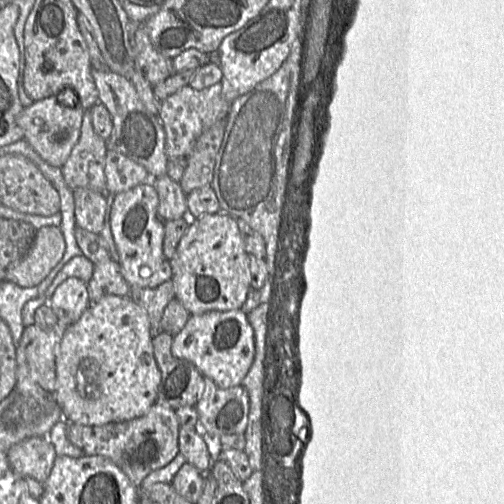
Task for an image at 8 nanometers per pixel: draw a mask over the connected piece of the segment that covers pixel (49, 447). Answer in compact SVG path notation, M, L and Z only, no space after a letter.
M47 437L26 438L7 452L9 465L17 475L33 478L41 484L49 477L56 457L55 448Z

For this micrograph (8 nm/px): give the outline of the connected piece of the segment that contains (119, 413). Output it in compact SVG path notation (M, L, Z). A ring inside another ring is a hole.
M106 295L98 302L90 304L81 317L72 325L67 327L58 344L56 352L56 385L55 391L53 392L53 398L57 405L61 408L64 420L68 423L86 426L100 426L108 423L124 422L145 415L154 403L156 403L158 386L161 380L161 373L153 353L152 338L152 331L145 310L135 304L130 297Z

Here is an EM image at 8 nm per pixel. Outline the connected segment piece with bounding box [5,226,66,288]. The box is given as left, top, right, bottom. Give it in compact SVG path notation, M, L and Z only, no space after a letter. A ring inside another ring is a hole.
M47 226L36 231L26 254L6 271L5 281L31 288L44 280L65 253L60 227Z

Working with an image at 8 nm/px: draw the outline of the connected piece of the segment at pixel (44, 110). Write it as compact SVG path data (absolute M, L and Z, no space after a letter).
M49 97L32 103L31 106L22 109L17 117L17 125L22 129L24 140L32 147L32 149L49 165L60 168L69 158L73 147L79 140L81 125L84 117L84 109L77 105L68 104L70 107L64 106L64 101Z

